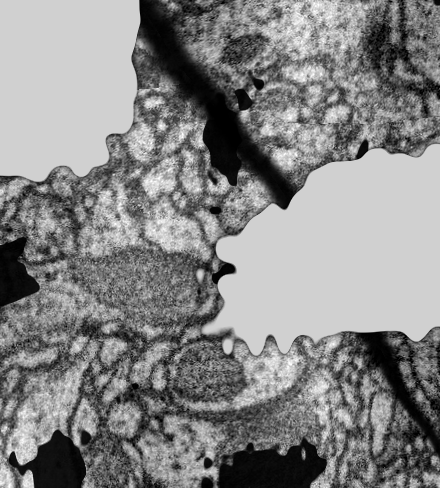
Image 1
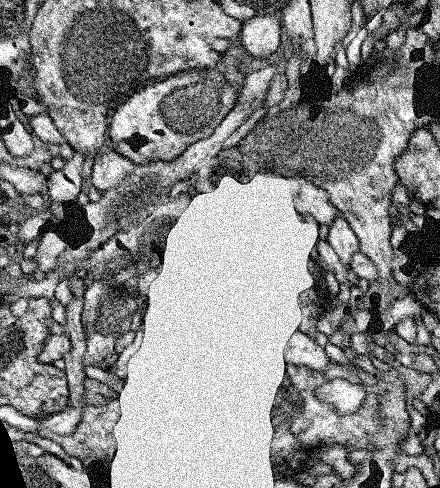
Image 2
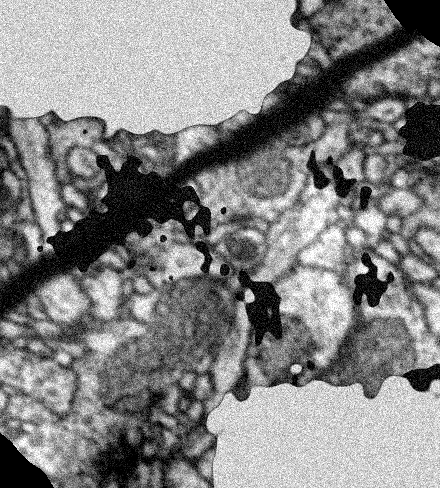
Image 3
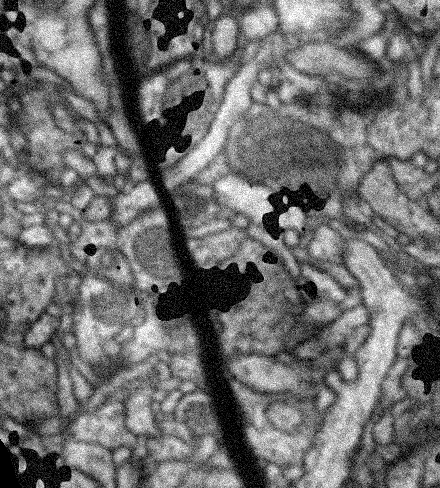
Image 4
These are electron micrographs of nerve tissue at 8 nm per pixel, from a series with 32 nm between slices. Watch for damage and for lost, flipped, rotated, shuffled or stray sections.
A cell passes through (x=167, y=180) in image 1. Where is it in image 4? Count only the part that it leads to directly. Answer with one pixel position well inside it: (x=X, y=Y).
(x=328, y=242)

